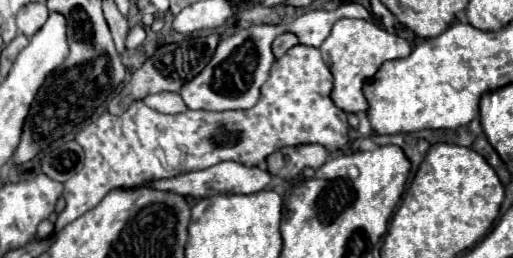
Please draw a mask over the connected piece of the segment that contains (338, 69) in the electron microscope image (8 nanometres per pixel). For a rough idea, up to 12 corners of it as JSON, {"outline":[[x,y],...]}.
{"outline":[[340,18],[322,42],[332,102],[366,114],[364,84],[412,52],[370,20]]}

